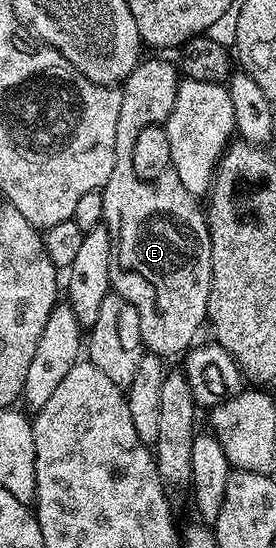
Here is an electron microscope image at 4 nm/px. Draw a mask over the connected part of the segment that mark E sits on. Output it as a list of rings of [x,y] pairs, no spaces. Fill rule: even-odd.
[[[142,58],[138,62],[137,67],[125,78],[123,86],[120,88],[121,104],[119,105],[119,122],[115,129],[115,165],[111,169],[111,177],[107,177],[107,185],[101,188],[101,196],[103,197],[103,213],[101,218],[103,225],[111,233],[111,257],[109,258],[109,282],[112,290],[118,295],[122,295],[127,301],[131,301],[131,305],[135,305],[135,309],[139,313],[139,329],[141,330],[141,339],[145,343],[146,352],[159,355],[162,357],[170,357],[169,355],[180,356],[182,353],[188,352],[189,348],[194,346],[195,340],[198,338],[197,330],[200,329],[201,323],[206,322],[209,314],[209,294],[211,293],[211,273],[213,266],[211,265],[211,237],[209,236],[209,220],[206,212],[199,204],[198,196],[191,194],[183,186],[183,181],[179,181],[179,177],[172,169],[163,172],[159,177],[154,179],[140,179],[133,168],[133,154],[135,153],[135,137],[139,137],[139,133],[143,133],[143,129],[148,127],[156,127],[164,124],[166,117],[171,113],[171,109],[175,105],[175,93],[179,82],[179,67],[176,62],[168,63],[165,59],[148,59]]]

